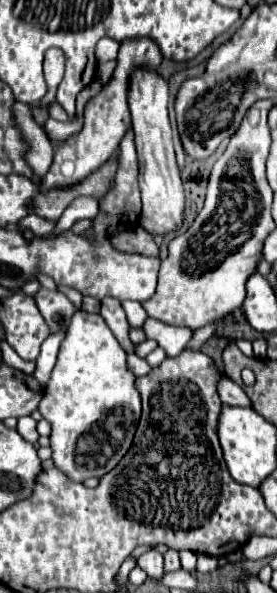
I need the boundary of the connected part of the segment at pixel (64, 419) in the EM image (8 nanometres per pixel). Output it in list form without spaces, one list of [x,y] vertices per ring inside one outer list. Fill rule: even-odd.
[[[77,310],[73,314],[65,340],[61,342],[57,364],[51,372],[51,380],[43,392],[43,400],[39,404],[39,412],[45,420],[49,420],[51,432],[51,450],[53,462],[57,470],[65,472],[71,480],[83,482],[91,476],[103,476],[117,466],[117,462],[127,454],[133,434],[141,416],[141,398],[135,388],[137,376],[129,370],[127,352],[121,348],[115,334],[109,330],[105,320],[99,314],[89,314]]]

